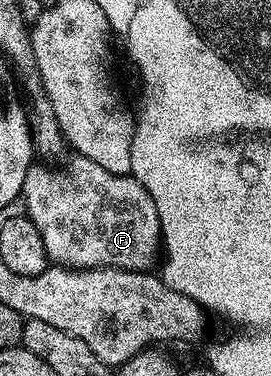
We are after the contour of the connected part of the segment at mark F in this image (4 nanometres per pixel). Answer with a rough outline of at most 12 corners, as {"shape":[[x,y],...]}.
{"shape":[[77,153],[30,166],[24,214],[51,264],[149,272],[160,213]]}

